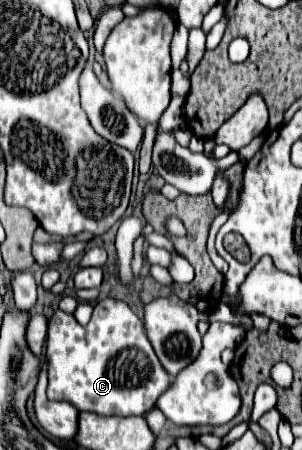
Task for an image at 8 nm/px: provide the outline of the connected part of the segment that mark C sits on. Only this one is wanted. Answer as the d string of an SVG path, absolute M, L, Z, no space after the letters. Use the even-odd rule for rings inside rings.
M102 299L94 305L92 319L88 325L80 325L74 315L60 309L48 321L46 337L46 363L48 363L48 399L68 401L78 411L92 411L98 415L144 415L148 413L156 399L170 387L170 375L160 365L154 349L144 333L142 321L134 311L118 299Z

